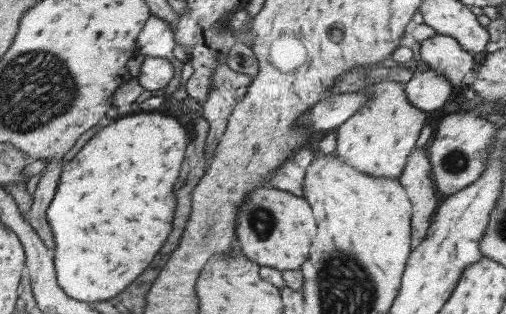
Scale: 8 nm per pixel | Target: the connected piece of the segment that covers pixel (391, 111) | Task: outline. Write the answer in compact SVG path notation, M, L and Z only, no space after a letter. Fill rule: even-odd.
M383 80L356 92L366 92L368 99L361 110L338 126L335 152L344 163L349 163L359 172L397 179L405 168L428 114L409 104L405 85L401 82Z

